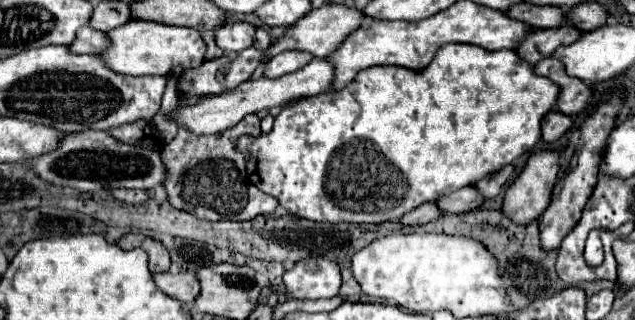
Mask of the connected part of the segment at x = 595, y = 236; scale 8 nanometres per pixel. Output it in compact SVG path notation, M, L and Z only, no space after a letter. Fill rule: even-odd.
M590 231L590 237L586 239L586 251L584 251L588 265L600 265L604 261L600 231Z

